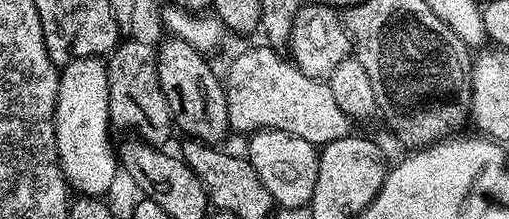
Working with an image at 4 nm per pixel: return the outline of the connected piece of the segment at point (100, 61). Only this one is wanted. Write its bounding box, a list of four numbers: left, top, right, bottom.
[54,58,118,196]

